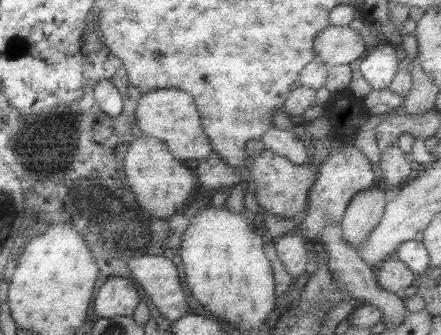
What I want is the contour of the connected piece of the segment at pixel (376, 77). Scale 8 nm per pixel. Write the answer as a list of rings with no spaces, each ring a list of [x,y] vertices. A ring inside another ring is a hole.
[[[387,43],[376,45],[373,51],[362,57],[357,71],[367,81],[371,90],[387,88],[397,69],[398,59],[394,46]]]

